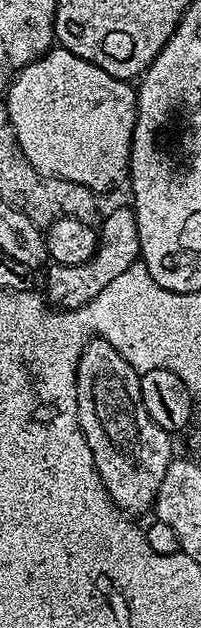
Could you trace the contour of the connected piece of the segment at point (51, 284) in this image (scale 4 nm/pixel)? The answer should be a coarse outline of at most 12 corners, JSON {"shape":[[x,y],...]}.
{"shape":[[132,207],[100,221],[87,264],[48,265],[43,296],[82,308],[141,255]]}

